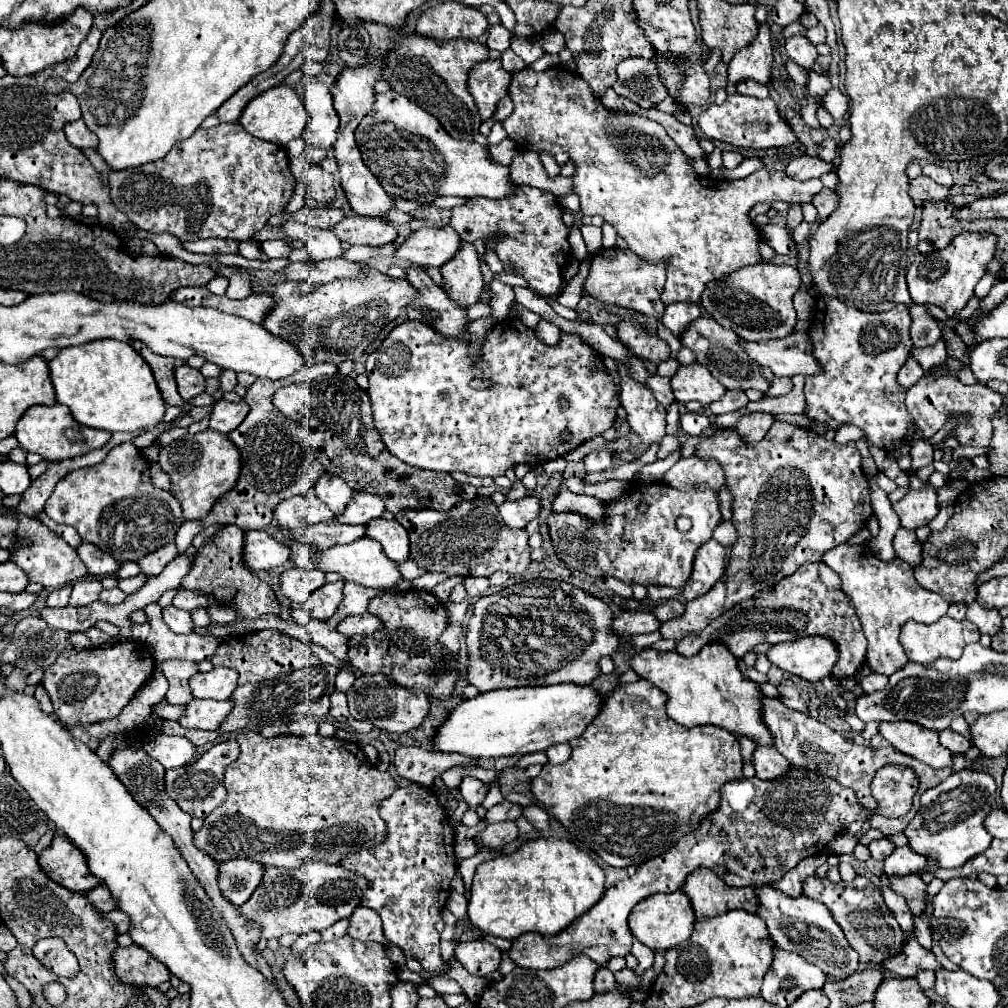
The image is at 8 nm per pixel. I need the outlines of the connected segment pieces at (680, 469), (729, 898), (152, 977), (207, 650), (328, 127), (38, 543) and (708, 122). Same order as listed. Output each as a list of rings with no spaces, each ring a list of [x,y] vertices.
[[[695,453],[689,457],[681,457],[665,475],[665,483],[685,489],[691,483],[705,481],[717,491],[725,485],[725,471],[715,459],[701,459]]]
[[[709,869],[693,871],[681,889],[689,897],[697,919],[717,917],[731,909],[745,909],[755,913],[755,897],[751,887],[729,887]]]
[[[137,945],[117,947],[111,955],[117,979],[127,987],[159,987],[169,981],[167,969]]]
[[[149,603],[145,609],[151,633],[147,639],[147,647],[155,661],[167,661],[167,659],[189,659],[189,661],[203,661],[215,654],[215,641],[219,641],[213,635],[177,635],[171,633],[171,629],[165,625],[161,617],[161,607],[157,603]]]
[[[311,79],[305,83],[305,105],[309,111],[309,127],[303,137],[307,147],[331,149],[335,143],[335,133],[339,127],[337,111],[333,109],[333,97],[325,83]]]
[[[17,517],[19,519],[19,547],[11,551],[11,561],[19,565],[33,583],[41,583],[43,587],[63,587],[67,583],[79,581],[87,575],[85,563],[79,559],[77,551],[69,547],[61,537],[57,537],[53,531],[49,531],[41,521],[29,519],[29,517]]]
[[[729,95],[725,103],[711,105],[699,115],[699,127],[707,139],[725,143],[735,149],[773,149],[773,147],[789,147],[797,141],[791,127],[779,115],[779,109],[771,97],[755,99],[745,95]]]

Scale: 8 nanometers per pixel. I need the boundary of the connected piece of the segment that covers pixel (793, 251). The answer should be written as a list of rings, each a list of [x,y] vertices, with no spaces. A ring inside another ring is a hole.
[[[765,225],[761,227],[761,235],[763,241],[779,255],[789,255],[795,257],[797,255],[797,245],[795,241],[791,241],[791,237],[787,235],[787,231],[779,225]]]

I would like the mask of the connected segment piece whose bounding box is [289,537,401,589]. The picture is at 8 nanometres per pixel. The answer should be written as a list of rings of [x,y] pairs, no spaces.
[[[361,537],[359,541],[345,543],[345,545],[335,545],[335,547],[329,547],[329,549],[317,549],[313,545],[305,545],[305,543],[295,541],[295,545],[291,545],[289,561],[295,567],[301,567],[301,569],[321,569],[323,573],[335,571],[345,581],[353,581],[353,583],[359,583],[359,585],[365,585],[365,587],[375,587],[375,589],[393,587],[397,581],[401,581],[401,573],[399,573],[397,565],[391,559],[387,559],[379,541],[369,539],[369,537]]]

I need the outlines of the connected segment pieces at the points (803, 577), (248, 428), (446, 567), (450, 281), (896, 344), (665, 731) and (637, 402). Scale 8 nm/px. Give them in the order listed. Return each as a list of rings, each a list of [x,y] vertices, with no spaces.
[[[821,561],[804,563],[791,577],[781,579],[773,589],[741,601],[727,613],[719,615],[701,633],[685,635],[677,641],[675,651],[679,655],[695,655],[701,647],[715,641],[725,645],[733,657],[741,659],[757,643],[781,643],[809,635],[827,637],[837,645],[839,659],[831,671],[835,679],[841,681],[845,677],[855,677],[855,673],[863,667],[867,641],[859,619],[855,617],[855,609],[851,609],[851,601],[847,601],[847,595],[841,591],[839,576]]]
[[[311,365],[311,367],[301,367],[297,373],[285,377],[285,379],[257,379],[245,395],[245,403],[251,407],[249,415],[243,419],[243,423],[231,431],[227,437],[229,441],[239,449],[241,453],[241,473],[239,479],[235,483],[235,487],[231,491],[227,491],[225,495],[219,497],[219,501],[213,505],[213,509],[209,511],[207,517],[203,519],[195,519],[195,521],[185,521],[179,527],[179,533],[175,537],[175,543],[179,547],[181,553],[185,553],[185,549],[191,545],[193,537],[215,523],[221,525],[237,525],[241,529],[265,529],[271,519],[273,519],[273,509],[279,501],[289,499],[293,495],[307,495],[307,491],[311,487],[315,487],[315,483],[319,481],[319,477],[325,473],[323,465],[317,461],[315,451],[309,443],[309,433],[303,425],[293,423],[291,419],[287,419],[283,413],[279,413],[275,409],[273,395],[279,387],[289,385],[289,383],[307,383],[313,379],[321,379],[321,377],[331,377],[335,375],[337,369],[333,365]]]
[[[489,497],[459,503],[447,513],[433,509],[407,509],[397,513],[395,519],[409,531],[411,559],[425,571],[461,577],[489,577],[495,571],[517,575],[523,573],[531,563],[531,549],[527,545],[529,537],[525,529],[507,529],[507,525],[499,521],[497,505],[493,505]]]
[[[463,243],[463,249],[459,249],[455,259],[441,267],[443,275],[441,287],[463,309],[479,301],[483,287],[483,275],[479,267],[481,267],[479,253],[471,243]]]
[[[829,297],[817,299],[809,339],[813,345],[811,353],[817,359],[817,363],[823,367],[823,371],[819,375],[809,375],[805,379],[807,407],[803,415],[813,419],[813,425],[809,425],[807,431],[823,437],[827,429],[837,431],[841,425],[849,423],[863,429],[867,441],[883,451],[891,451],[895,441],[907,437],[909,427],[913,425],[913,417],[905,409],[905,389],[897,383],[897,371],[907,359],[907,353],[911,353],[913,349],[909,337],[909,325],[911,325],[911,317],[907,313],[907,307],[903,305],[897,305],[895,309],[885,313],[863,313],[847,307],[837,299],[829,299]]]
[[[635,681],[635,683],[623,683],[617,685],[605,699],[603,699],[603,707],[599,709],[597,717],[591,721],[591,725],[583,731],[581,737],[573,739],[569,745],[573,749],[569,761],[561,763],[561,765],[543,765],[541,773],[531,781],[531,793],[535,795],[535,799],[545,807],[545,811],[555,817],[575,839],[579,839],[583,845],[587,845],[591,851],[595,851],[607,865],[611,867],[629,867],[629,865],[641,865],[643,861],[649,861],[651,857],[657,857],[659,853],[665,853],[671,845],[675,845],[675,841],[683,835],[689,833],[691,829],[695,829],[695,825],[699,825],[699,821],[715,811],[719,807],[719,787],[727,781],[739,779],[743,777],[741,767],[743,767],[743,759],[741,759],[741,749],[737,739],[727,733],[721,727],[715,725],[701,725],[701,727],[691,727],[685,729],[679,723],[671,721],[671,717],[667,717],[665,713],[665,699],[667,695],[659,689],[655,689],[655,685],[651,685],[649,681]]]
[[[617,363],[621,379],[621,405],[627,411],[627,423],[645,441],[661,441],[665,437],[665,407],[657,403],[651,389],[629,375],[625,363]]]

